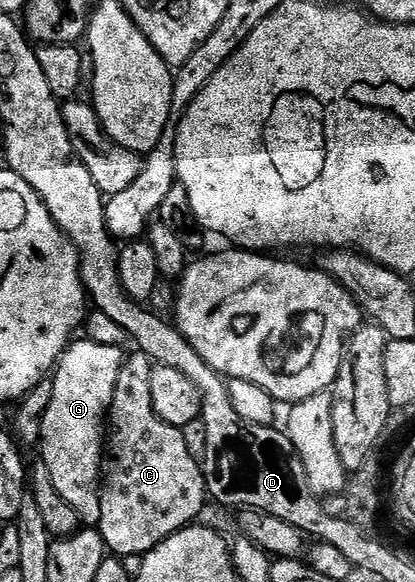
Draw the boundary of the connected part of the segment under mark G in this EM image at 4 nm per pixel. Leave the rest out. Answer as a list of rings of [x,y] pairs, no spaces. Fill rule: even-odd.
[[[74,340],[69,348],[61,354],[57,368],[52,374],[54,395],[50,406],[47,407],[45,418],[42,419],[42,433],[39,450],[43,456],[43,463],[47,471],[51,471],[51,483],[55,483],[55,491],[71,503],[82,519],[82,524],[95,527],[100,524],[102,517],[102,503],[100,484],[103,480],[103,450],[107,445],[107,414],[109,404],[115,395],[115,383],[119,379],[121,364],[126,361],[126,350],[117,345],[104,345],[101,341]]]

